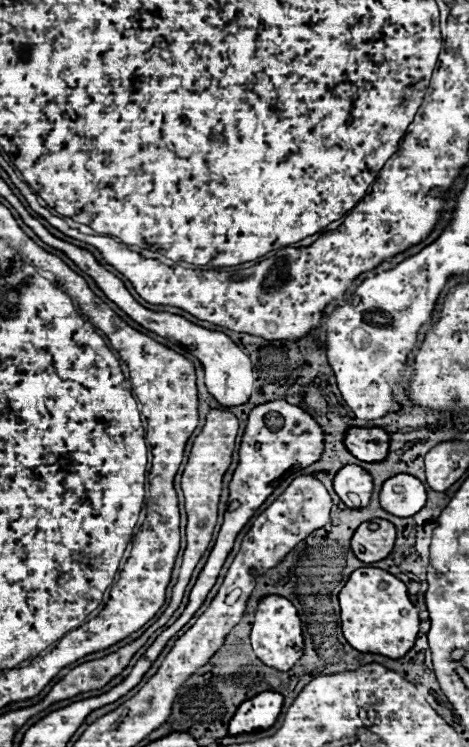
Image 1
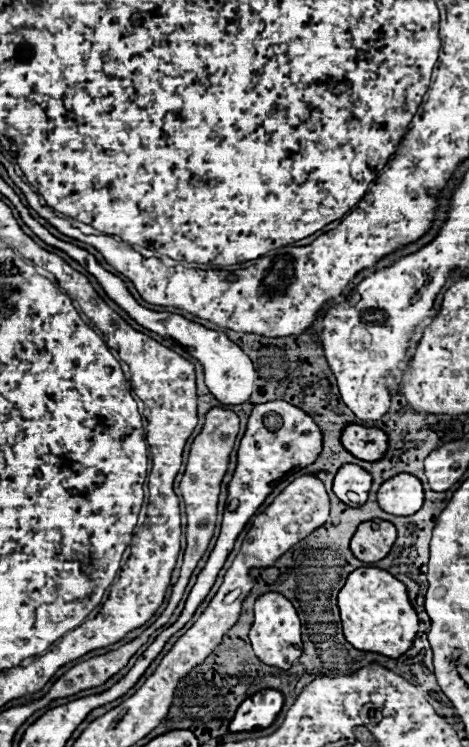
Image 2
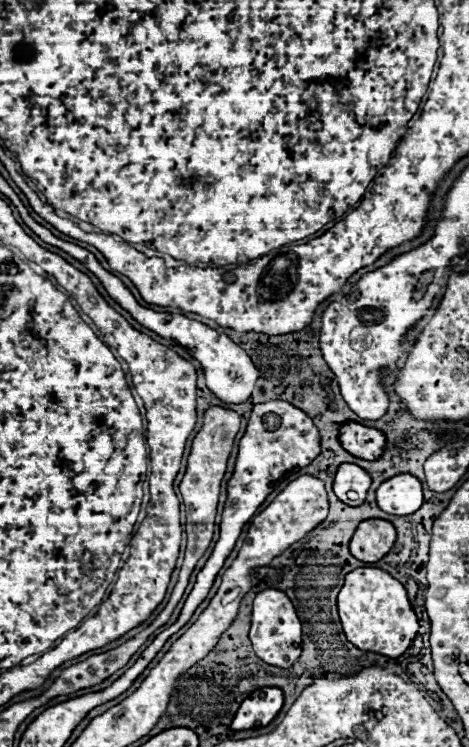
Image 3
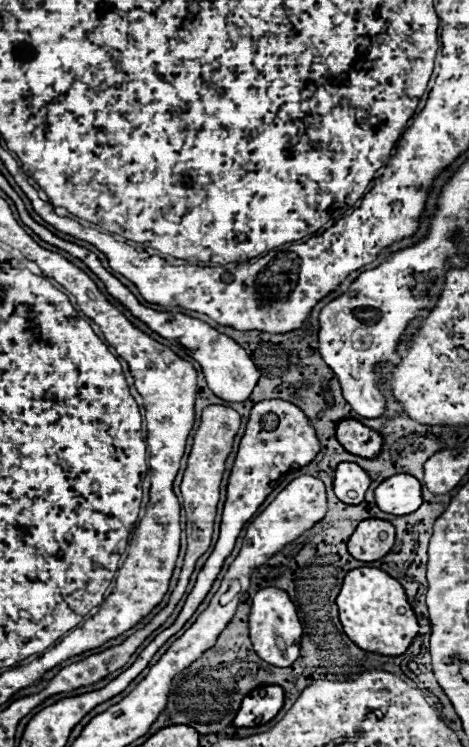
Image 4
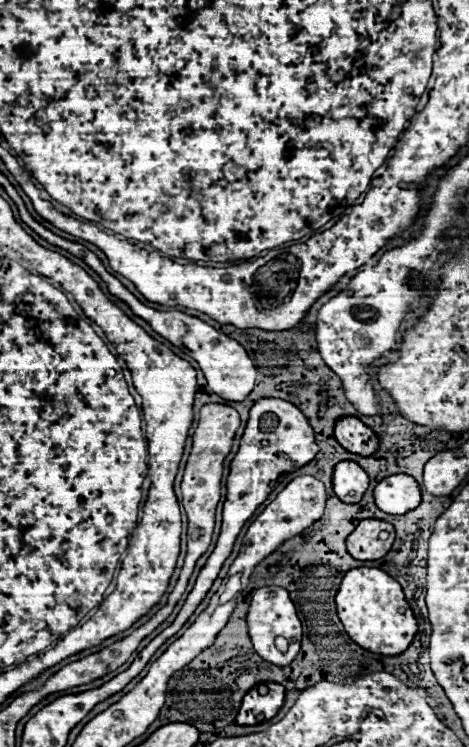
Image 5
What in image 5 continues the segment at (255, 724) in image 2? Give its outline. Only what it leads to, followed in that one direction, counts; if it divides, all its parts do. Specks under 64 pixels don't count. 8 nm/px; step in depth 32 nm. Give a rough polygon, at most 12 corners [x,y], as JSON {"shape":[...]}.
{"shape":[[268,682],[268,694],[252,688],[236,716],[238,726],[256,726],[278,714],[284,688]]}

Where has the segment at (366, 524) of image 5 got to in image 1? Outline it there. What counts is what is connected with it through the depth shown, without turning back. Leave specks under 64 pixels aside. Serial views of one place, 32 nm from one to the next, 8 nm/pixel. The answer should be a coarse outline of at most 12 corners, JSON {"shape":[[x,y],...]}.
{"shape":[[386,520],[362,522],[352,550],[362,562],[384,560],[396,540]]}

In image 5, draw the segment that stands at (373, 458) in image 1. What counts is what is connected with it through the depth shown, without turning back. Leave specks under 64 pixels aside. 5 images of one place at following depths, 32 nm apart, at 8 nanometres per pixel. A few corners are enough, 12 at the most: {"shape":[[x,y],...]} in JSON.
{"shape":[[354,416],[340,418],[334,436],[348,452],[370,456],[378,434]]}

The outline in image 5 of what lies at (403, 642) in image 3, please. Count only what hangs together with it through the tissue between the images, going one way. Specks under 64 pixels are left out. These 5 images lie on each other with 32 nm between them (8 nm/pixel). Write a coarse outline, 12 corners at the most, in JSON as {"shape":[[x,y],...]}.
{"shape":[[348,570],[336,594],[346,634],[398,656],[418,634],[402,586]]}

